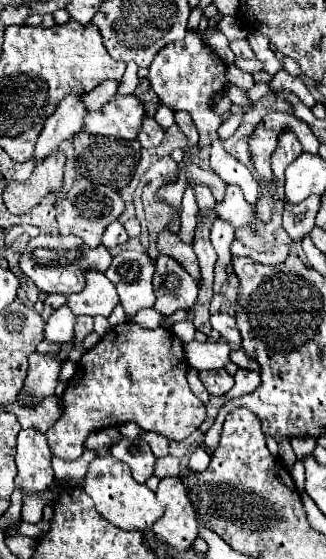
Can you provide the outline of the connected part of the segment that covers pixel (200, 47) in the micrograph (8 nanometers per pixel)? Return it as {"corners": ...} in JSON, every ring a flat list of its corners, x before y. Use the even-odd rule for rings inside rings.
{"corners":[[196,32,186,34,184,40,164,46,156,54,154,62,150,64,148,80,154,88,154,92,158,94,160,104,164,104,172,110,186,110,192,114,196,128,200,132,200,142,198,142,200,148,210,146,214,140,218,140,216,130,222,124,222,118,210,110,210,100,212,100,212,94,222,92,226,88,228,82,226,82,224,72,226,72,224,62,212,52,212,48,206,42,202,42,200,34,196,34]]}

